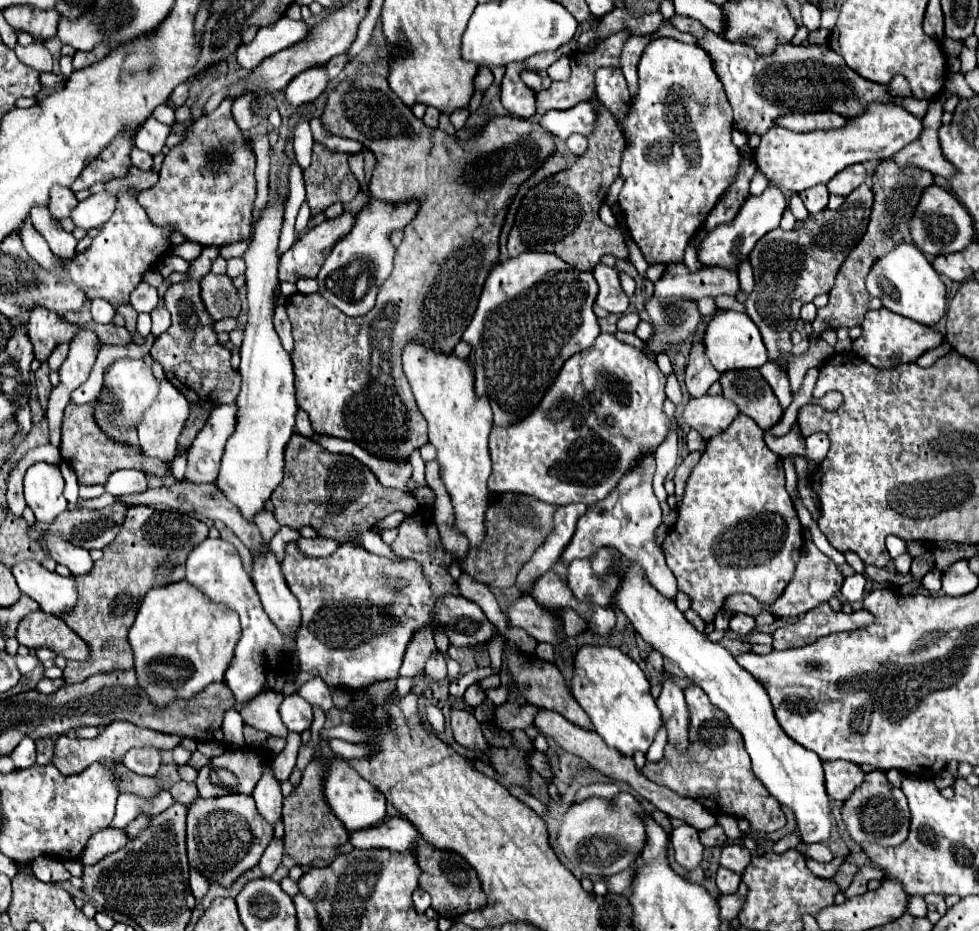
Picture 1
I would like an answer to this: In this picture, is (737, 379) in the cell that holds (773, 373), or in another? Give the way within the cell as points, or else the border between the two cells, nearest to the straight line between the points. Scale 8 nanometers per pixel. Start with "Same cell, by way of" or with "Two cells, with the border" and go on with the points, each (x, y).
Two cells, with the border (759, 369), (760, 374), (762, 374), (762, 376), (766, 379), (766, 382), (770, 384), (772, 390), (775, 392), (776, 398), (778, 398), (784, 410)

